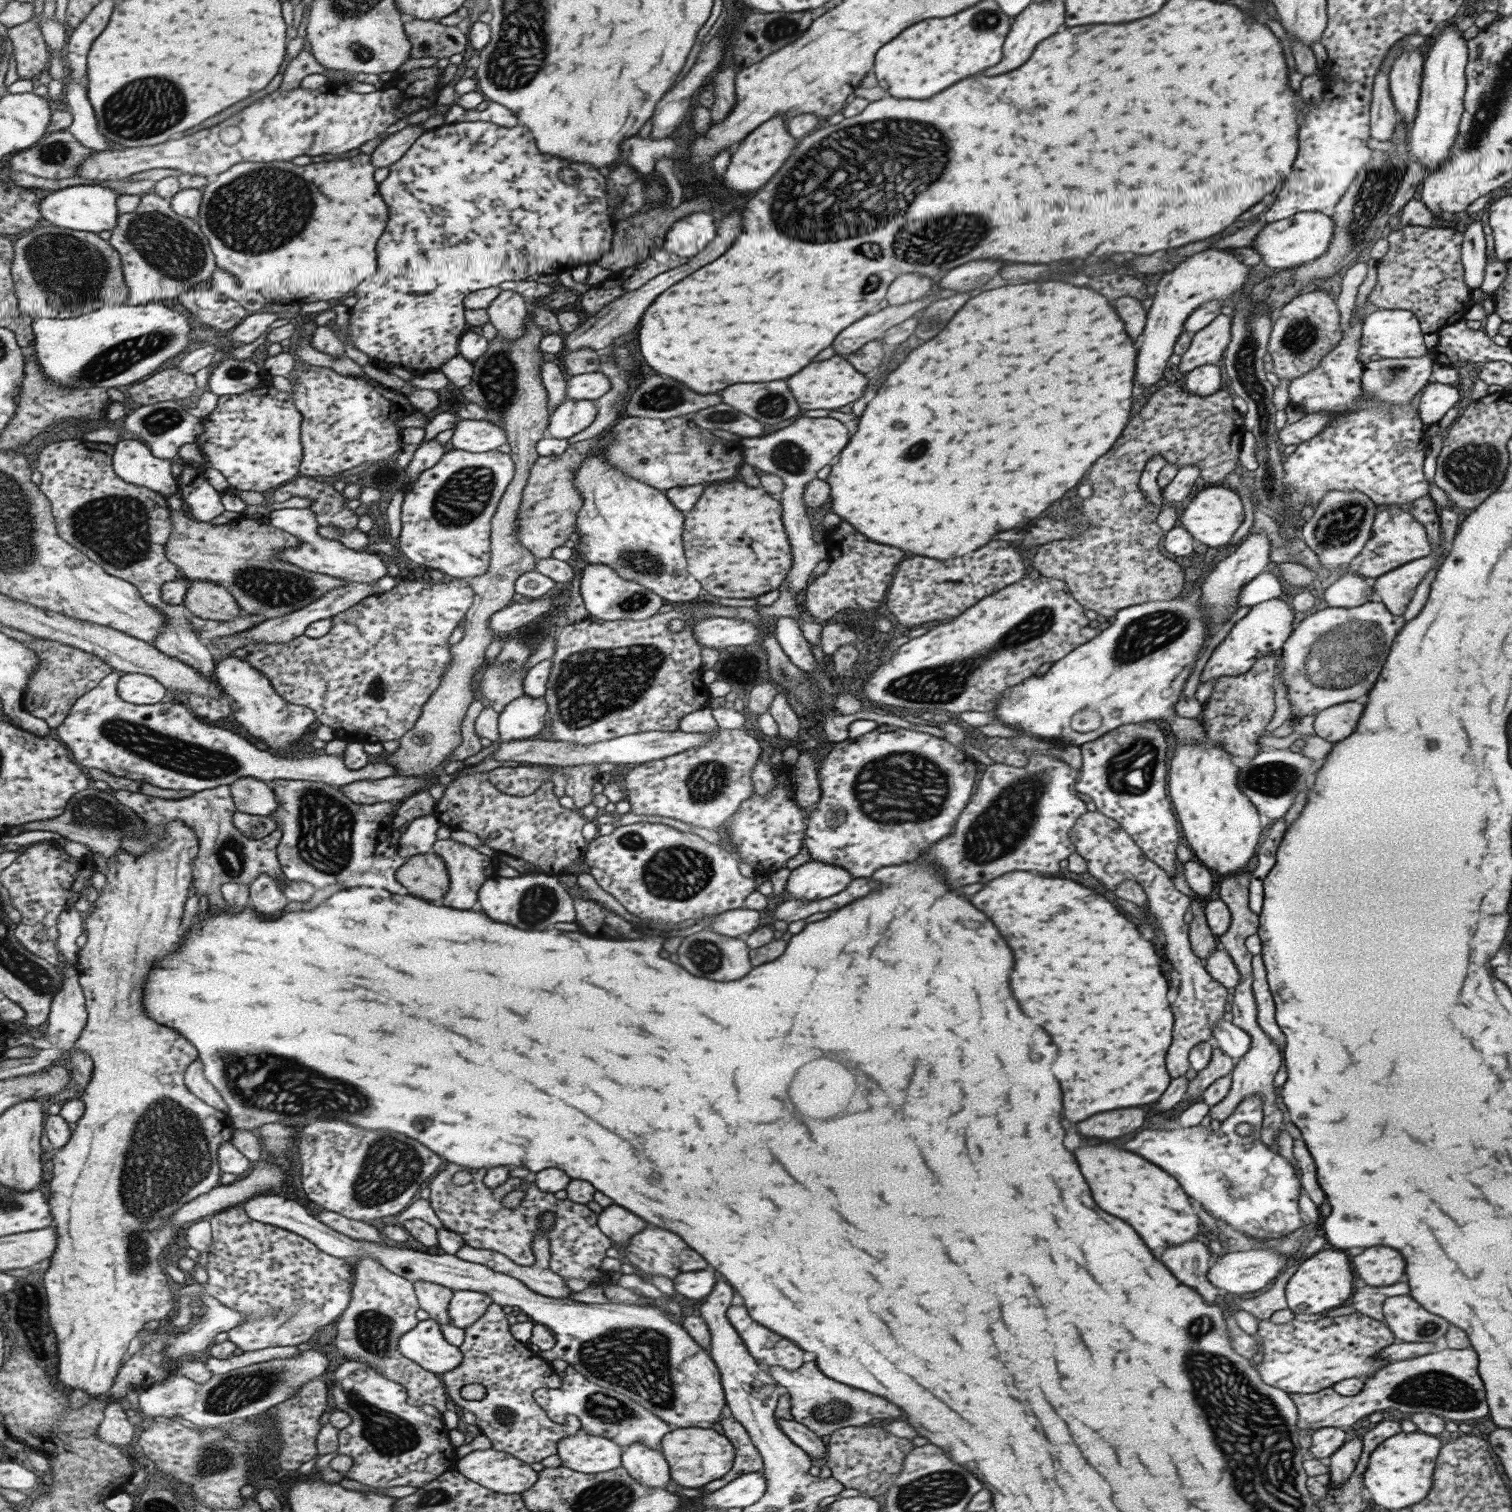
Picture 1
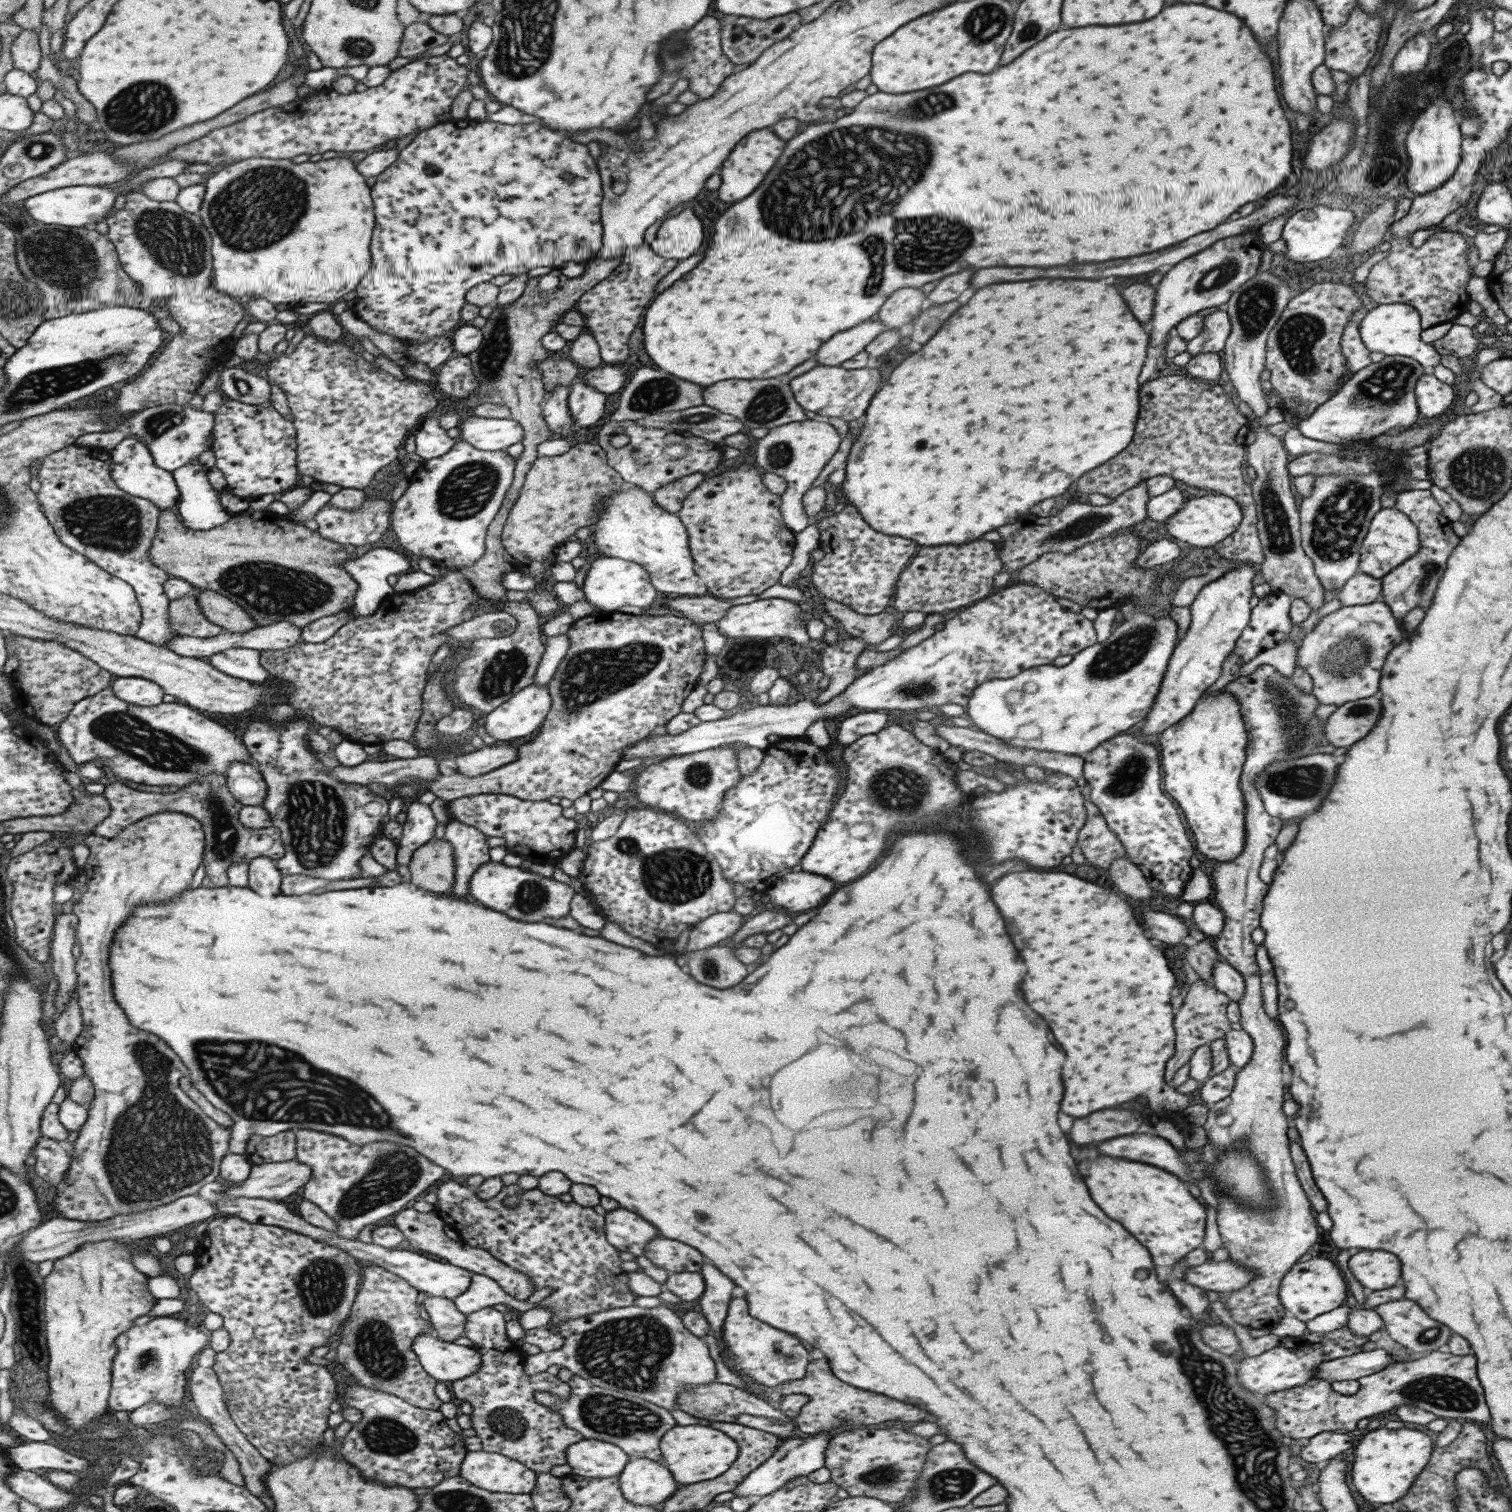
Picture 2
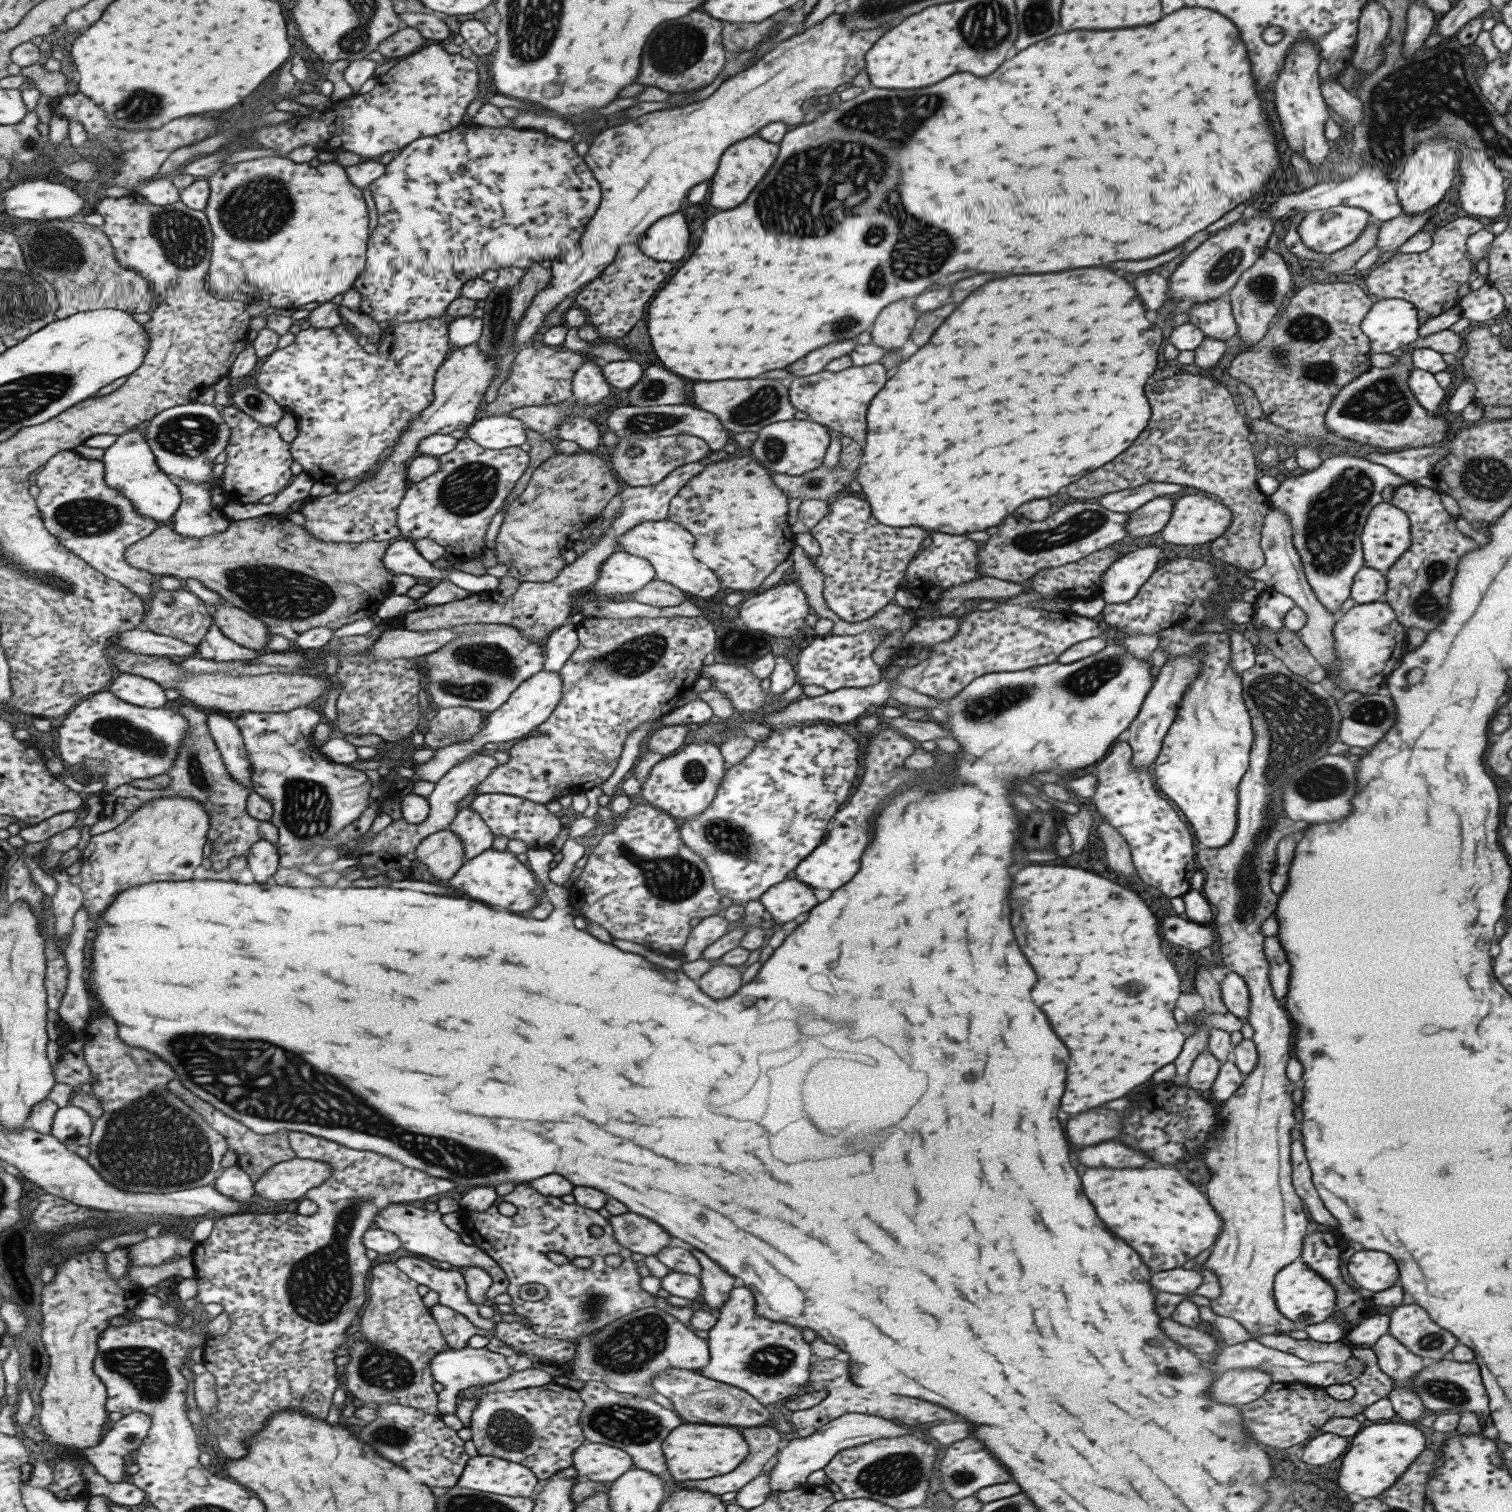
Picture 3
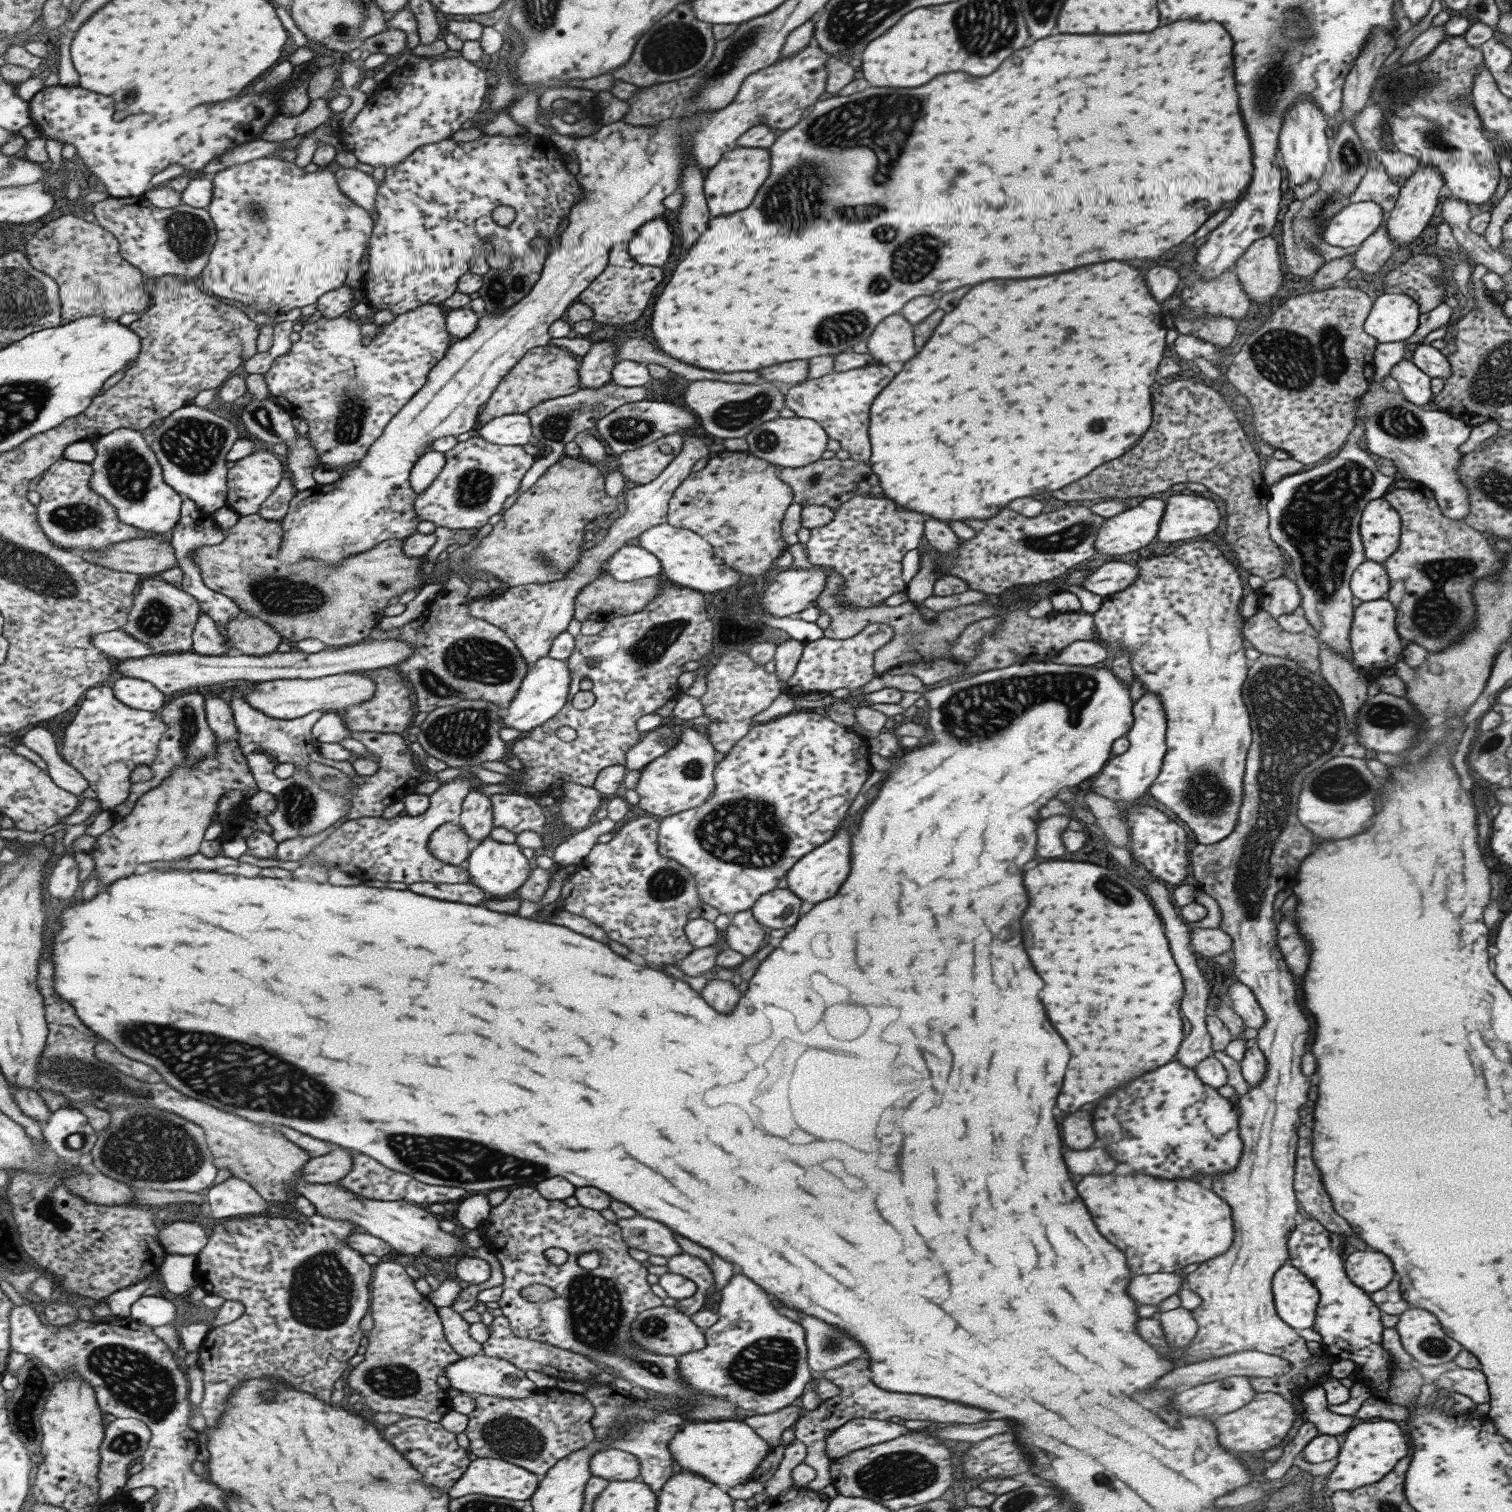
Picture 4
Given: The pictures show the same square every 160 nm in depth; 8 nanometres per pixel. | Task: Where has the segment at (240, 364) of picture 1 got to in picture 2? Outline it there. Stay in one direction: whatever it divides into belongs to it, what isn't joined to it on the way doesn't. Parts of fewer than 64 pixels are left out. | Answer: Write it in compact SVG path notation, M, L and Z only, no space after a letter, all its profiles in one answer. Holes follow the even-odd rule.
M240 368L226 370L220 376L218 388L229 399L245 404L272 404L272 384L261 370L247 371Z

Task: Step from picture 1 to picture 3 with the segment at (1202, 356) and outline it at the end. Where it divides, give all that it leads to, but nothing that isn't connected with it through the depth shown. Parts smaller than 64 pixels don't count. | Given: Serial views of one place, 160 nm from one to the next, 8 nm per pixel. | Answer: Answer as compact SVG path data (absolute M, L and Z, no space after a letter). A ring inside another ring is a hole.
M1228 293L1201 304L1192 304L1187 308L1186 314L1187 322L1199 329L1204 338L1226 341L1237 332Z

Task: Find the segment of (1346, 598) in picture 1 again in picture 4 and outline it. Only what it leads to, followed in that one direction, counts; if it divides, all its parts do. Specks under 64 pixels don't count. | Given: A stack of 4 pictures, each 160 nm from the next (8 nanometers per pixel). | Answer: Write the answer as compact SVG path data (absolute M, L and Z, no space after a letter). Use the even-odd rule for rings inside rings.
M1365 559L1353 570L1349 589L1361 602L1381 599L1388 591L1388 577L1382 563Z

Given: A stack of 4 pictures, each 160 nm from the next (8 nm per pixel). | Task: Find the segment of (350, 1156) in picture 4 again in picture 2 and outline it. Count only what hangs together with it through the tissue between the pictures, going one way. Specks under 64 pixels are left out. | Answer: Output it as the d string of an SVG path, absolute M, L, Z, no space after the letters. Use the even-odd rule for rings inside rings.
M296 1158L280 1163L254 1164L249 1178L242 1184L230 1184L226 1197L284 1200L299 1192L313 1177L312 1168Z

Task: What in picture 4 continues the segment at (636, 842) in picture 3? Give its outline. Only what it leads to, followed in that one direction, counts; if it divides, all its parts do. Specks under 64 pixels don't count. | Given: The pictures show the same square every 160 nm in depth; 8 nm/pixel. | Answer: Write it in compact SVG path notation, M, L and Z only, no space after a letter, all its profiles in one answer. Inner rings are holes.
M656 816L638 817L623 824L608 842L595 843L593 848L587 853L587 856L585 856L582 862L577 865L577 869L566 876L564 883L560 888L558 903L561 910L586 918L588 921L595 924L595 926L602 928L611 940L619 942L619 944L628 948L629 951L635 952L635 954L642 955L645 962L647 962L647 966L651 966L651 968L655 968L655 970L663 971L662 968L664 966L667 966L667 964L676 965L678 961L693 950L689 941L684 936L684 926L688 921L687 914L689 914L696 906L701 906L701 902L698 899L698 892L695 890L695 879L691 876L691 873L679 863L670 858L665 858L658 853L658 846L656 843L656 838L658 837L658 824L659 821Z

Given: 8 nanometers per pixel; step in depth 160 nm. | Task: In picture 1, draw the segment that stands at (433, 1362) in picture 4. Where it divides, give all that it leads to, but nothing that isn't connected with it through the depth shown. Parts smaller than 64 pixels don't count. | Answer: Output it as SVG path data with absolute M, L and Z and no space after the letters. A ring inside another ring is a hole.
M361 1256L355 1268L352 1303L337 1320L334 1344L346 1359L370 1363L387 1378L401 1382L409 1391L409 1402L415 1406L429 1404L442 1412L449 1411L445 1406L450 1398L441 1376L423 1368L399 1350L400 1338L419 1324L419 1308L420 1302L413 1281L389 1271L377 1258Z

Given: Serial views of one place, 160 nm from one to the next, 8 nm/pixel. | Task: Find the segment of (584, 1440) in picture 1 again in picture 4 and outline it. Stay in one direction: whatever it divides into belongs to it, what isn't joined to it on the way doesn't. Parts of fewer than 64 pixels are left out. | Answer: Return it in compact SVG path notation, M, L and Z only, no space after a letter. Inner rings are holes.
M609 1447L592 1454L588 1467L590 1476L605 1479L607 1482L638 1479L640 1472L636 1456Z

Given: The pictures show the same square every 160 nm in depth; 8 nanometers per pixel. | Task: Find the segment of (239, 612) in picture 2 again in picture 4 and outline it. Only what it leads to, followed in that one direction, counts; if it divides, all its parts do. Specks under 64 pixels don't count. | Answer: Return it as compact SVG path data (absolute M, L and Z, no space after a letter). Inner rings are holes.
M242 614L226 627L226 636L236 653L267 656L278 651L282 634L261 618Z

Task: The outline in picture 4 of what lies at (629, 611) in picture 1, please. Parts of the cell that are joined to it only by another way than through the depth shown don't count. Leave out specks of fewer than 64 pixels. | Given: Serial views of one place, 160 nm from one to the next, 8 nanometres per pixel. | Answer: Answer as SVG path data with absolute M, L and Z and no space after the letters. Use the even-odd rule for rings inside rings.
M621 546L606 560L605 570L615 582L633 582L661 574L660 562L641 546Z

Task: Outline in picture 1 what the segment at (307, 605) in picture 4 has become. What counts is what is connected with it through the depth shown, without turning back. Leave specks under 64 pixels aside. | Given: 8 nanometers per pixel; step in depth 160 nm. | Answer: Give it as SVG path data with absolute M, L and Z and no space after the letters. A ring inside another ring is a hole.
M173 511L175 532L171 532L167 555L189 580L217 583L234 594L240 606L249 614L258 614L266 620L291 614L313 604L327 593L347 585L347 581L311 573L300 566L277 559L279 551L299 547L299 537L275 528L268 519L236 518L227 524L215 526L199 522L186 513Z

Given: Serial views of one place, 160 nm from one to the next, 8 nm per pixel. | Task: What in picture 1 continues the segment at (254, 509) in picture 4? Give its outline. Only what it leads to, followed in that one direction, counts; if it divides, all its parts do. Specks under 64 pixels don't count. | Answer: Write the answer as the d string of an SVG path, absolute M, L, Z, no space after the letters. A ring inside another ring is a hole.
M264 371L264 380L259 388L245 394L220 397L217 408L203 419L206 429L196 443L204 452L205 466L219 470L229 482L231 491L262 492L266 495L297 479L304 459L302 443L302 411L292 392L281 392L275 388L270 374Z

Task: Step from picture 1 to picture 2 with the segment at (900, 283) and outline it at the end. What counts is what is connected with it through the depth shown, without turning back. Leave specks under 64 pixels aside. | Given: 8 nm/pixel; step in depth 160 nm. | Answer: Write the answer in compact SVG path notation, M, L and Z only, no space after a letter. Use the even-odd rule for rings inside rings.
M904 286L893 291L877 311L884 330L898 329L907 324L926 306L926 296L920 288Z

